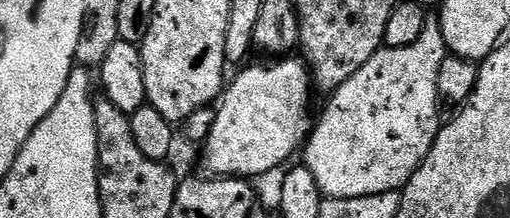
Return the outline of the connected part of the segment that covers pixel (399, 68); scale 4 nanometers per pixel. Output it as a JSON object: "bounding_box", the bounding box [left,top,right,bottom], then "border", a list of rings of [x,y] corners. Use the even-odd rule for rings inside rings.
{"bounding_box":[304,21,447,198],"border":[[[427,21],[424,33],[420,33],[412,45],[383,46],[367,63],[360,65],[344,85],[332,92],[304,144],[304,166],[316,179],[325,198],[372,197],[376,193],[401,191],[405,187],[432,149],[440,130],[437,74],[447,56],[441,22]]]}

